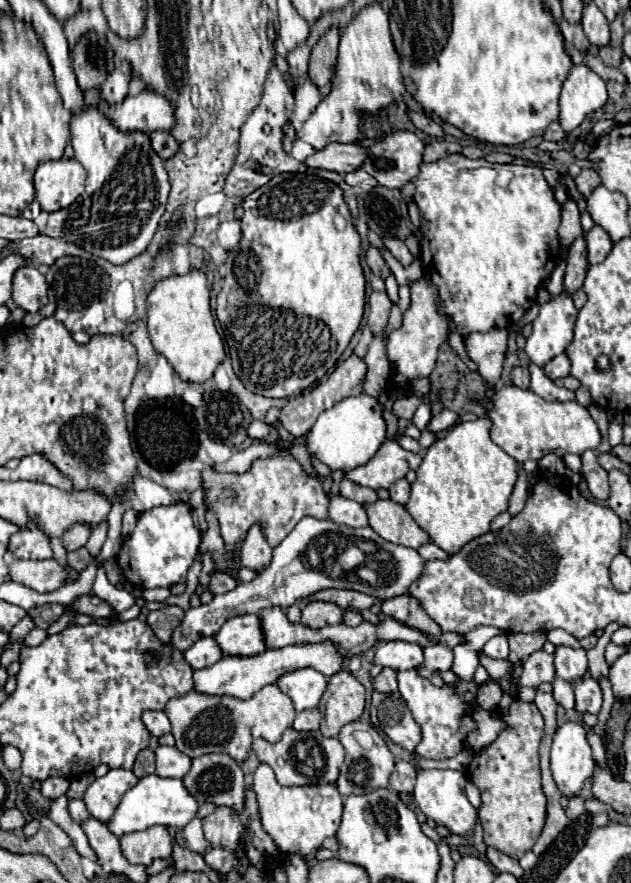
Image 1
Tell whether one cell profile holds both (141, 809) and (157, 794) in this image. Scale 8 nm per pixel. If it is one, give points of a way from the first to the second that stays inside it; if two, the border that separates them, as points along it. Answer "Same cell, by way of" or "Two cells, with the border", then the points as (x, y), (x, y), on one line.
Same cell, by way of (151, 802)

